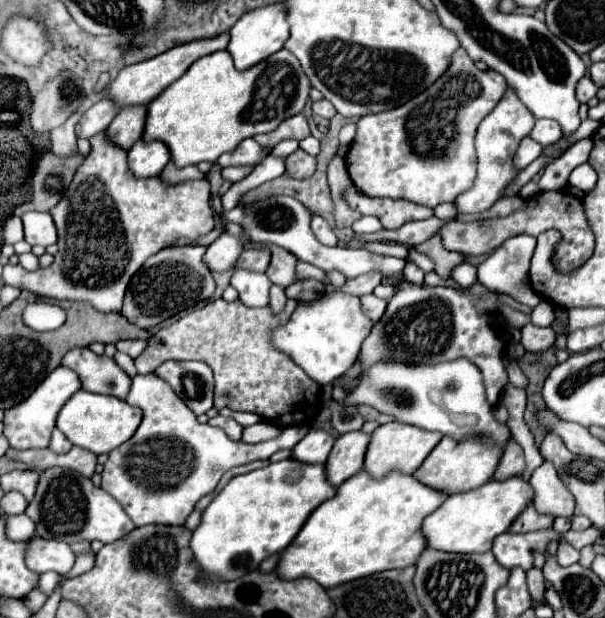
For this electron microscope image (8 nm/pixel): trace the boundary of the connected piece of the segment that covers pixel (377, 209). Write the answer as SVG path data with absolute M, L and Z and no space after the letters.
M349 185L343 191L343 199L349 203L351 209L361 211L363 215L379 217L385 229L397 229L399 225L405 225L409 221L433 217L433 209L429 207L401 199L395 201L387 197L369 197L363 191L359 191L355 185Z

